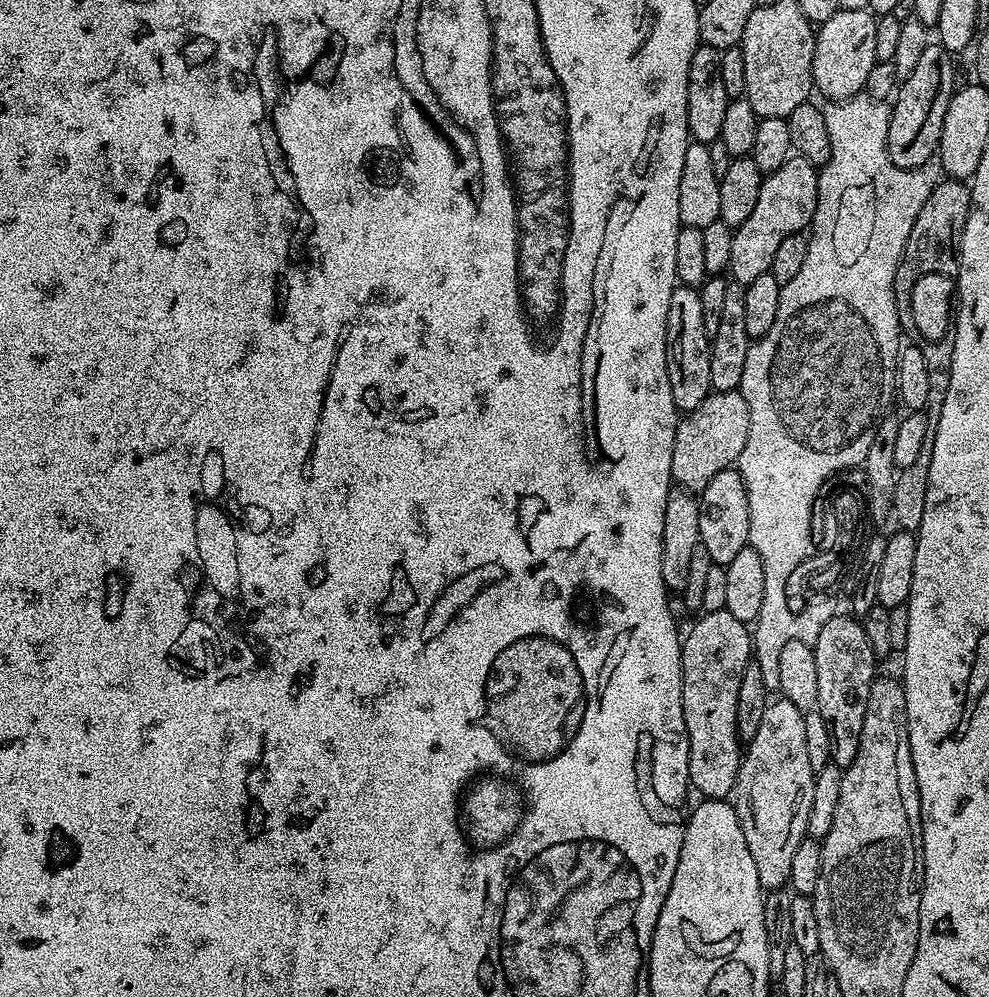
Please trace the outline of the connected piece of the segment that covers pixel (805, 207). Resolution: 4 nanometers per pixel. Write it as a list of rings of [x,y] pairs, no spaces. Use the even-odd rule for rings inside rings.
[[[795,154],[788,157],[778,170],[767,173],[762,182],[762,190],[758,190],[758,203],[746,222],[733,231],[733,250],[728,268],[732,272],[731,279],[735,283],[747,286],[758,278],[758,274],[766,274],[774,262],[774,253],[778,245],[790,234],[804,232],[809,227],[816,213],[818,198],[818,168],[806,158]]]

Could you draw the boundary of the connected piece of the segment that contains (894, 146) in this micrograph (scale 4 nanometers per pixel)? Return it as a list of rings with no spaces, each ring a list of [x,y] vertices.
[[[929,42],[922,58],[918,58],[918,66],[914,66],[914,70],[910,70],[910,74],[903,77],[902,83],[895,89],[888,127],[888,153],[894,166],[921,168],[927,160],[937,155],[946,106],[957,83],[952,60],[953,53],[946,51],[938,42]]]

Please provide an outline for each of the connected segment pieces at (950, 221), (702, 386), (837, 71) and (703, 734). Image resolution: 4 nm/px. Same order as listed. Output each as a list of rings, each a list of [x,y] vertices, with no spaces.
[[[944,178],[937,184],[930,198],[926,198],[922,210],[918,210],[918,218],[914,218],[914,230],[910,230],[910,238],[904,247],[904,259],[900,261],[896,271],[896,309],[901,325],[908,326],[912,323],[910,298],[915,282],[926,271],[926,265],[920,261],[920,252],[916,248],[929,248],[938,259],[946,259],[948,251],[957,247],[958,234],[963,232],[971,209],[971,187],[965,181]]]
[[[678,286],[670,294],[670,310],[666,314],[666,374],[670,378],[670,394],[674,394],[674,402],[677,409],[681,413],[687,414],[695,410],[698,406],[702,406],[702,402],[712,392],[712,383],[710,382],[710,354],[712,353],[712,346],[710,343],[710,337],[706,334],[706,322],[702,322],[702,298],[699,291],[694,288],[685,288]]]
[[[846,8],[819,25],[814,46],[812,82],[817,93],[828,96],[829,101],[848,100],[865,91],[870,70],[876,65],[876,21],[868,8]]]
[[[704,612],[701,620],[689,630],[688,636],[683,637],[680,645],[680,689],[682,690],[682,710],[686,718],[686,730],[688,731],[688,782],[693,789],[696,788],[701,793],[701,797],[710,800],[723,800],[733,795],[736,786],[736,775],[740,769],[740,761],[742,759],[742,741],[736,735],[736,715],[738,714],[738,682],[742,682],[742,670],[746,670],[746,666],[754,656],[754,640],[750,635],[749,625],[743,624],[738,618],[734,618],[734,614],[729,612]]]

